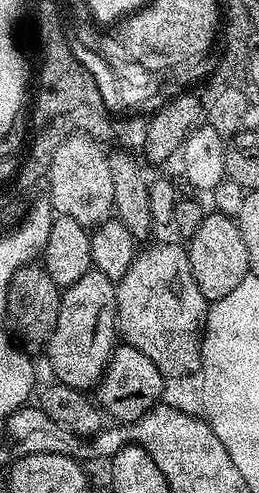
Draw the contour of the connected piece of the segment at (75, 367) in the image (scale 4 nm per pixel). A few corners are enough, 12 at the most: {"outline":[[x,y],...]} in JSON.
{"outline":[[115,281],[63,287],[46,343],[59,385],[99,387],[118,345]]}

